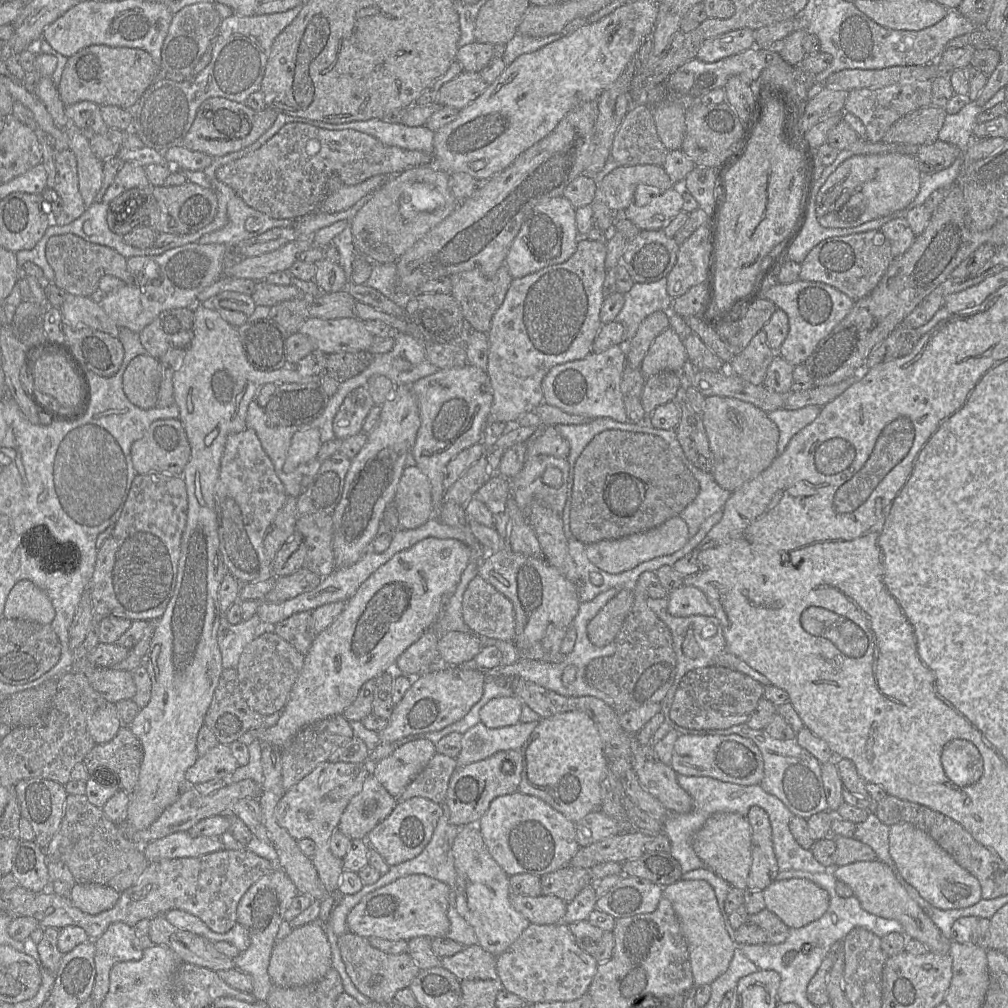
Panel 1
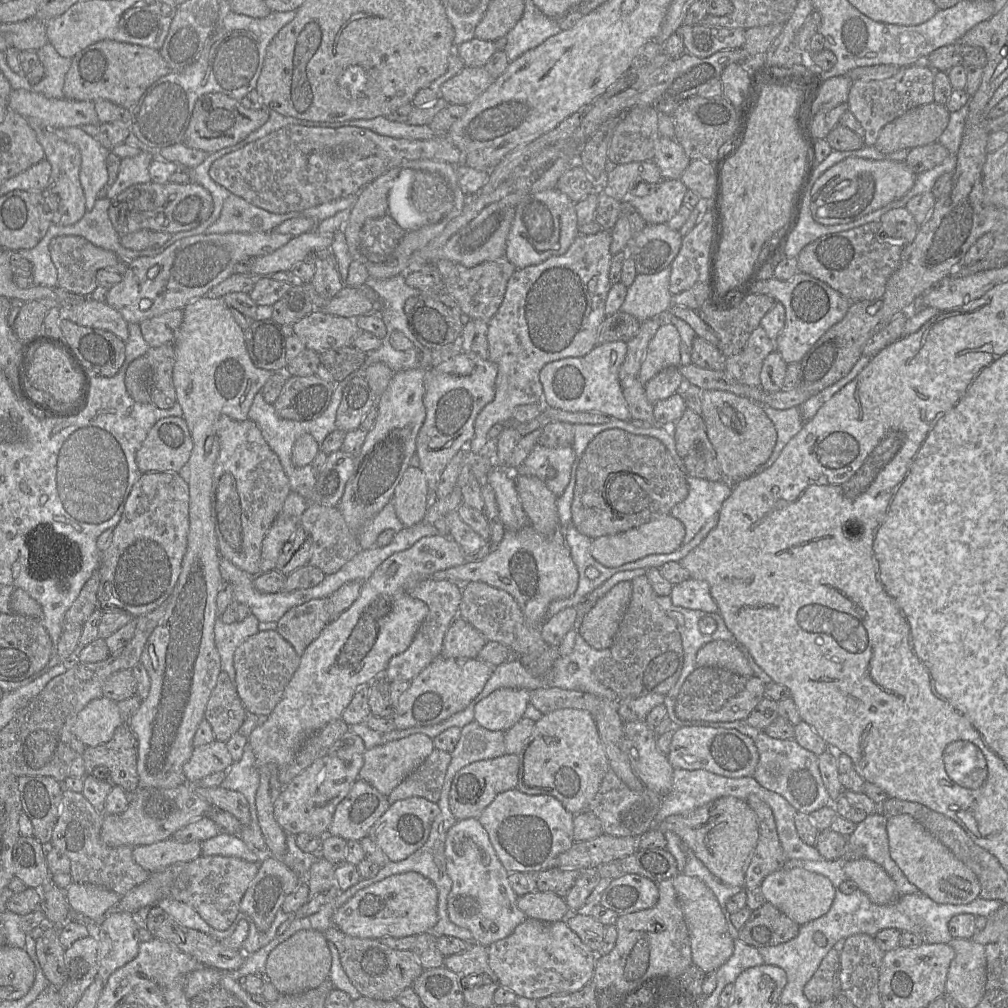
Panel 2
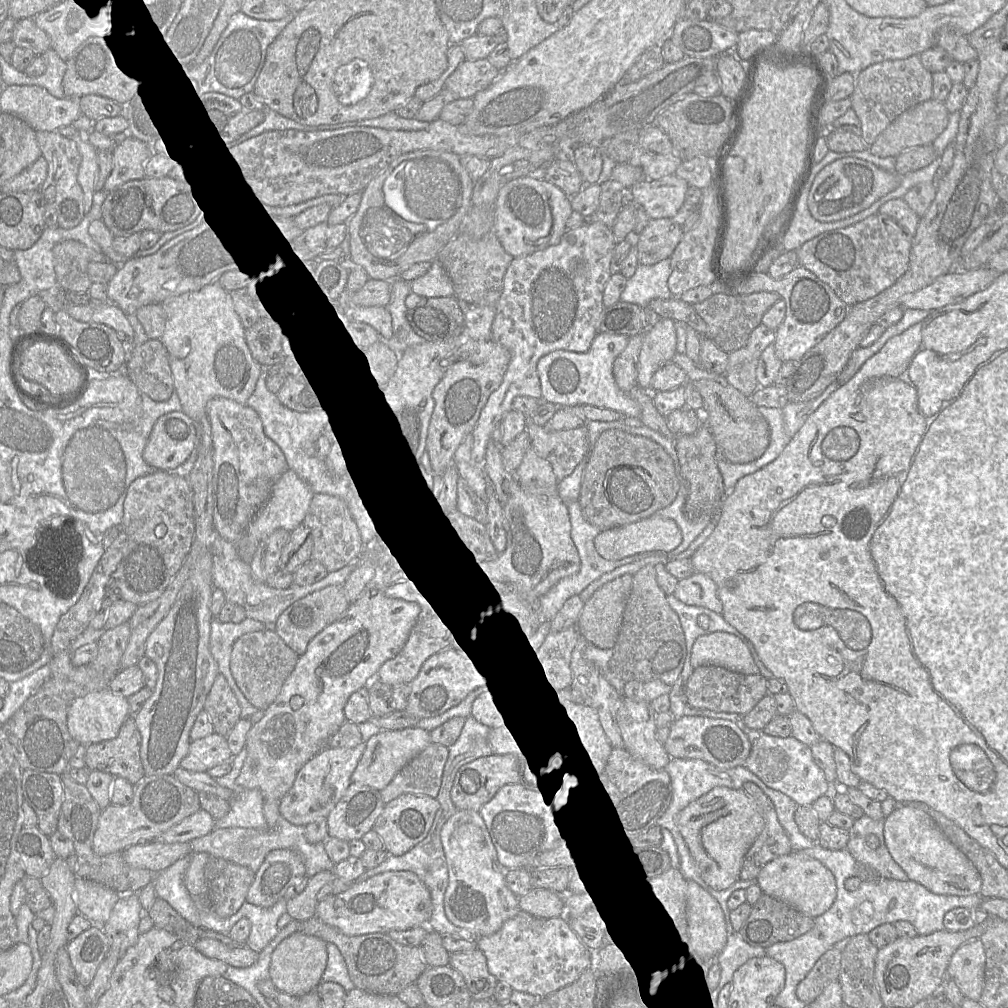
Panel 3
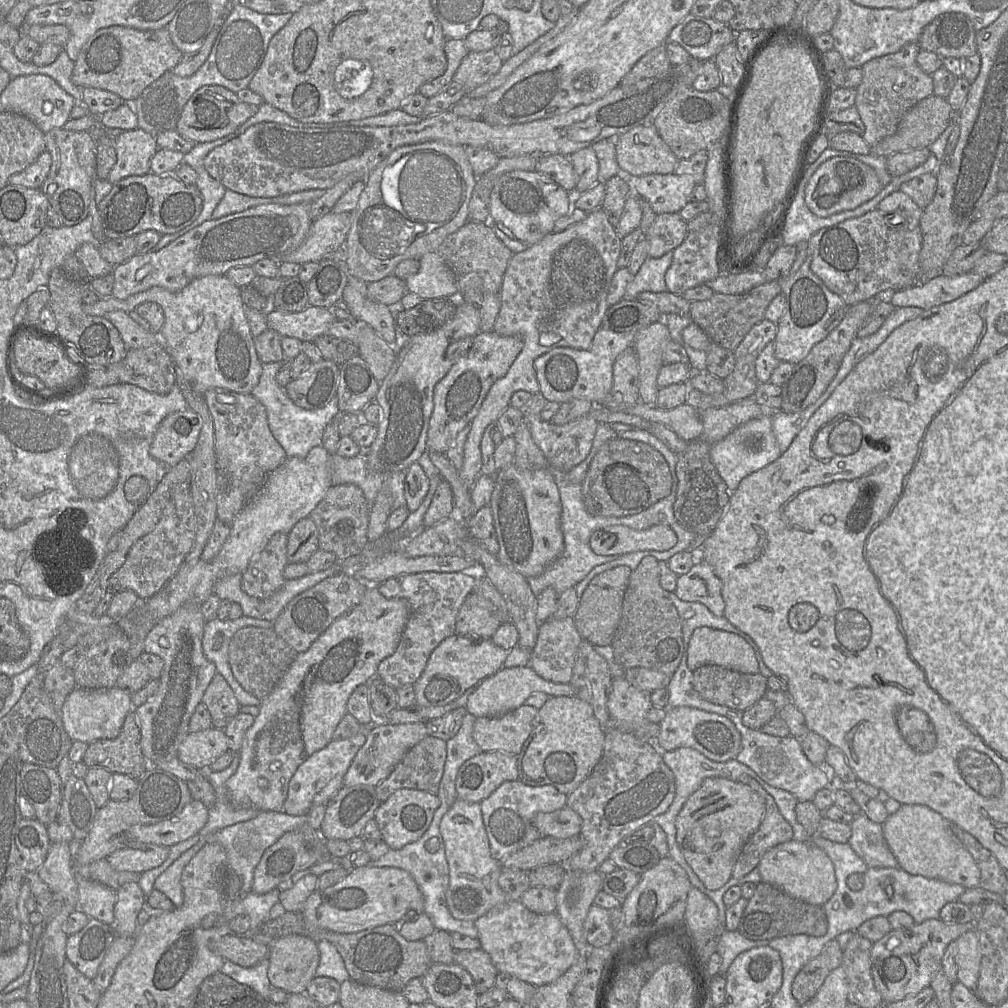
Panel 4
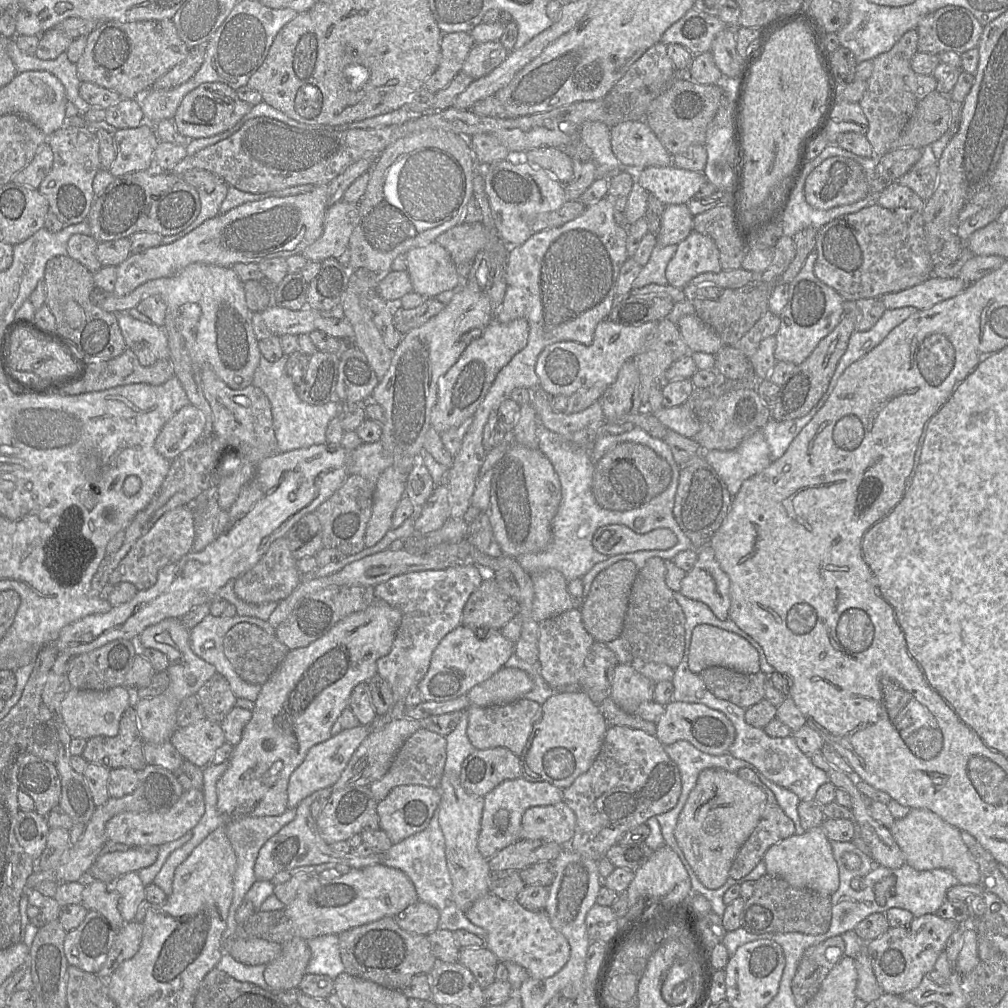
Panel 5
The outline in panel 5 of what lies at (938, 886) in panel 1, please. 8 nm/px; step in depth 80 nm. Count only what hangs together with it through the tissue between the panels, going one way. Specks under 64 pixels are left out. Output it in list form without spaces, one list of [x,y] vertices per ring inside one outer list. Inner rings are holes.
[[[911,808],[906,816],[894,819],[889,830],[901,849],[906,864],[915,870],[945,869],[963,885],[979,885],[979,866],[964,843],[960,830],[936,813],[925,808]]]

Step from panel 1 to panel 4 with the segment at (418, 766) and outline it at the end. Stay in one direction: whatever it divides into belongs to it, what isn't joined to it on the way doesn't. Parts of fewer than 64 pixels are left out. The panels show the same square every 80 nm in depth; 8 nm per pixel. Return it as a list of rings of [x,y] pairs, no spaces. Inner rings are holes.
[[[380,721],[379,725],[368,731],[365,743],[353,758],[343,779],[344,786],[377,786],[391,774],[405,754],[427,735],[426,725],[422,722],[390,724]]]

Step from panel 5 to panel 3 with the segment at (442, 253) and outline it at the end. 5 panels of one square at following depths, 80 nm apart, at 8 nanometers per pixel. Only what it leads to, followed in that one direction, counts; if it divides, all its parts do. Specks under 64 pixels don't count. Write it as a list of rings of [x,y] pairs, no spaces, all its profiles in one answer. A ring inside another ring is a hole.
[[[434,260],[427,273],[410,282],[411,293],[421,298],[446,297],[454,295],[453,284],[442,265]]]

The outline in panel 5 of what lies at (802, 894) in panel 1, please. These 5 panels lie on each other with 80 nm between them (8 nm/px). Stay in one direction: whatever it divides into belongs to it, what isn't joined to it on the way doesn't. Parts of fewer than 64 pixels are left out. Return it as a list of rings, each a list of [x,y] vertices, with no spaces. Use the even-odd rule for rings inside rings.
[[[821,826],[807,830],[801,835],[794,834],[772,845],[765,852],[763,861],[767,874],[781,878],[795,888],[809,889],[823,896],[831,896],[839,887],[839,869],[832,853],[831,841],[826,837]]]

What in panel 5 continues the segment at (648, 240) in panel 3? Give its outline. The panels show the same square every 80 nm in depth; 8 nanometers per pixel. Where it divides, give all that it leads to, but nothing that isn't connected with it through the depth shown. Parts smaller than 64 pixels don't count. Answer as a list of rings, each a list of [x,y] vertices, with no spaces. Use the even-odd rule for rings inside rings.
[[[686,204],[666,205],[656,246],[678,245],[693,230],[693,219]]]

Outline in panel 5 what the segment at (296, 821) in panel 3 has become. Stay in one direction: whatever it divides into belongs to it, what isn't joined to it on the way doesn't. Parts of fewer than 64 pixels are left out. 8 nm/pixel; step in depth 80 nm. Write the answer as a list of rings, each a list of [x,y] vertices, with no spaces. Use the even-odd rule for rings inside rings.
[[[359,724],[311,747],[304,761],[290,775],[287,789],[288,808],[295,809],[304,798],[312,793],[331,787],[340,778],[351,756],[369,734],[369,731],[368,726]]]

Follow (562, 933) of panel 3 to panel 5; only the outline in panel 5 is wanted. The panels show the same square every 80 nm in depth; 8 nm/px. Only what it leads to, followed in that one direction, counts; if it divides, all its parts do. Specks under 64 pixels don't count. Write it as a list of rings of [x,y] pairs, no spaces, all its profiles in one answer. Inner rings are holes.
[[[488,893],[466,911],[466,916],[473,924],[486,930],[485,946],[499,961],[521,965],[529,977],[535,979],[552,977],[570,958],[571,948],[568,940],[552,926],[544,910],[531,911],[524,908],[517,900],[503,900]]]

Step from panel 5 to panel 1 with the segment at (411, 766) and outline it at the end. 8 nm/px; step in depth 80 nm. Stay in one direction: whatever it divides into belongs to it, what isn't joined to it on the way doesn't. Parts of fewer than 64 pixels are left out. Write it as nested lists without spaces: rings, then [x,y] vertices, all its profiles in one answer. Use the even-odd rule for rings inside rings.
[[[436,752],[426,767],[407,785],[397,801],[412,797],[427,798],[439,805],[444,803],[451,774],[456,760]]]

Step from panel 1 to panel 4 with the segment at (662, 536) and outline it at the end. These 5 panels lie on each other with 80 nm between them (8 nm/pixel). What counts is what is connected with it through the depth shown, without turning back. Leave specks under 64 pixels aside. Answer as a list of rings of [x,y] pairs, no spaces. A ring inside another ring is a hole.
[[[616,525],[595,531],[590,537],[590,547],[597,555],[621,556],[644,550],[666,551],[677,541],[677,534],[668,525],[654,525],[644,530]]]

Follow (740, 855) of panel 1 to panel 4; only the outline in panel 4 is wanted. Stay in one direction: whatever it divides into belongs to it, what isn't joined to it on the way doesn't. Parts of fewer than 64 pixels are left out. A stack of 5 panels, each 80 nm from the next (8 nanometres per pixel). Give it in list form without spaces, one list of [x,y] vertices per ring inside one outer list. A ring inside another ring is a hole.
[[[709,777],[706,778],[700,788],[695,791],[685,802],[682,809],[680,810],[675,826],[676,826],[676,840],[679,846],[679,849],[681,850],[682,854],[684,855],[687,863],[689,866],[693,869],[694,873],[698,876],[698,878],[701,880],[701,882],[704,884],[704,886],[711,890],[715,891],[723,887],[729,879],[732,877],[732,871],[734,868],[734,865],[744,847],[748,839],[757,831],[759,828],[763,816],[765,814],[765,800],[756,793],[753,789],[751,789],[749,786],[739,782],[739,781],[732,781],[726,778],[721,777]]]

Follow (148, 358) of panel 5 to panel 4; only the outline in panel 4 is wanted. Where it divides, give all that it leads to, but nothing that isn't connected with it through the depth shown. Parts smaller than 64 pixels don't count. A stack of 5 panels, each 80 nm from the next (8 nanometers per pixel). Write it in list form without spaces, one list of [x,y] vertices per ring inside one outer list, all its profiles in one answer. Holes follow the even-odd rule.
[[[123,310],[111,311],[103,317],[116,327],[128,349],[147,348],[159,341],[158,334],[145,330]]]

